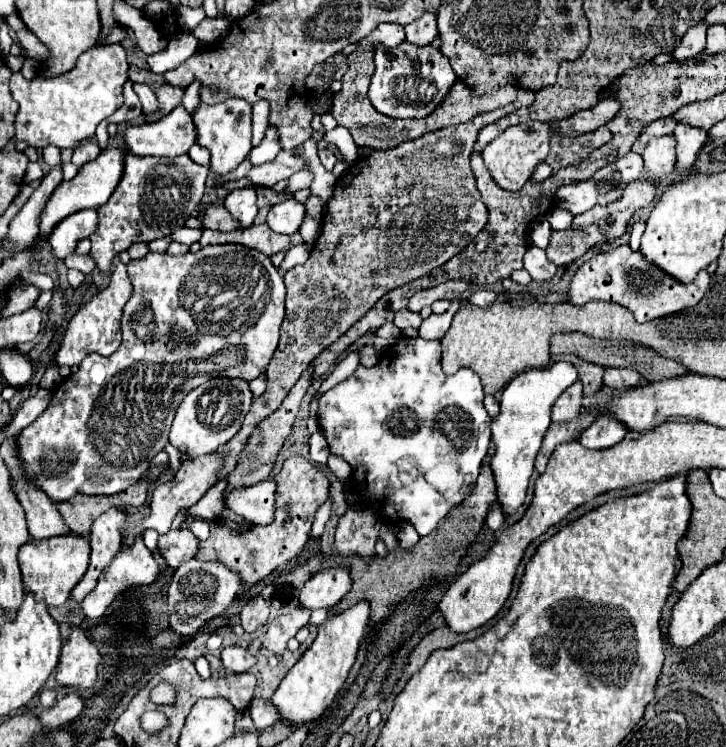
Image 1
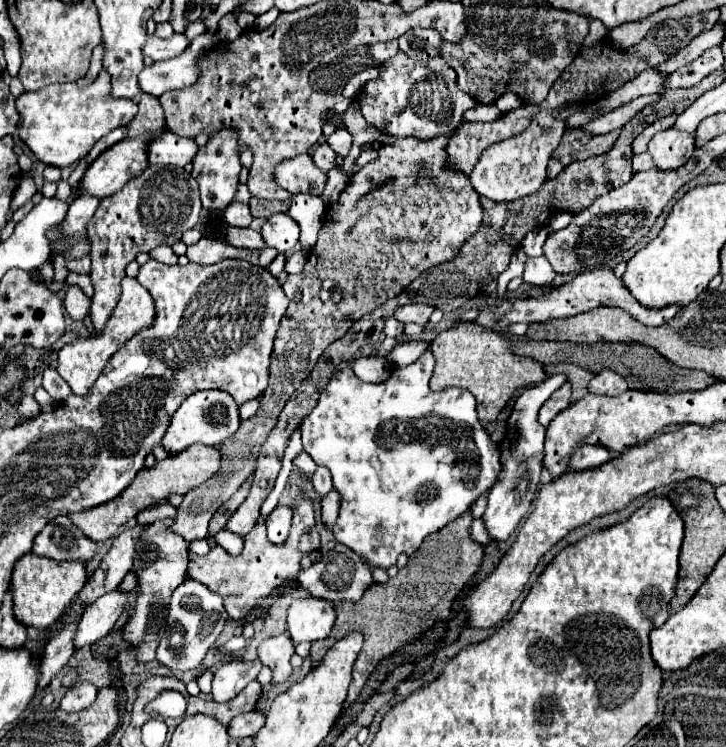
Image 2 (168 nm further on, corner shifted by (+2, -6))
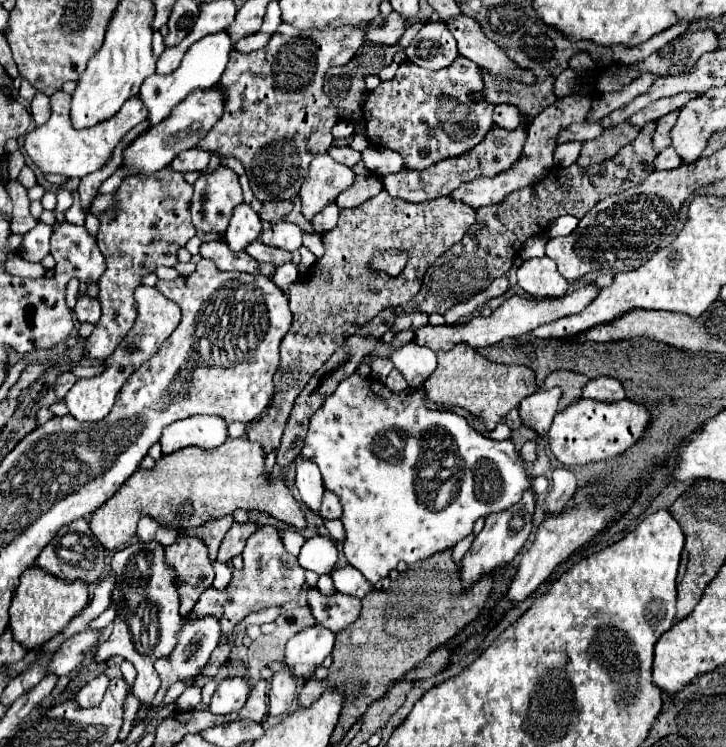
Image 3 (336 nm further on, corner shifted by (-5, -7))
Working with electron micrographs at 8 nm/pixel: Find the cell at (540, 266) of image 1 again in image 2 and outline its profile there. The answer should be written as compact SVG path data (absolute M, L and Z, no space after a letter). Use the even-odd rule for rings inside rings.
M544 255L526 261L526 269L522 275L524 283L530 283L534 287L546 287L554 281L554 277L556 277L556 271L550 267L550 263L546 261Z

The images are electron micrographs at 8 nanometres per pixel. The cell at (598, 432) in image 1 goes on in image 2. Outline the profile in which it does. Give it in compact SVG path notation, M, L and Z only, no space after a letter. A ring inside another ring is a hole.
M582 445L576 449L576 453L570 457L568 469L570 471L584 471L594 469L602 463L606 463L612 457L612 453L600 445Z

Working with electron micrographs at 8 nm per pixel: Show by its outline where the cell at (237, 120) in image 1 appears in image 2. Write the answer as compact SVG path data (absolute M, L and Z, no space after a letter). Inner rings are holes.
M222 129L216 137L212 137L208 141L206 147L202 147L198 151L198 155L194 157L192 165L192 177L198 181L200 185L200 199L202 199L202 207L208 209L208 211L224 211L232 199L234 199L234 193L238 189L238 175L240 175L240 159L238 159L238 153L236 153L236 147L238 147L238 133L232 131L232 129Z

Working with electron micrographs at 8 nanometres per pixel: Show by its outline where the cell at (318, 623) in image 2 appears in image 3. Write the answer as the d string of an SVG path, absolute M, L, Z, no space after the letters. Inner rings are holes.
M313 624L297 632L285 650L285 664L297 678L311 678L315 668L331 654L335 634L321 626Z

